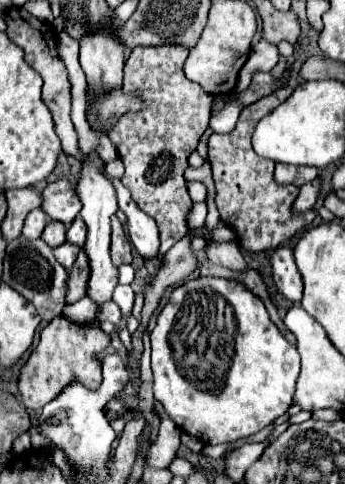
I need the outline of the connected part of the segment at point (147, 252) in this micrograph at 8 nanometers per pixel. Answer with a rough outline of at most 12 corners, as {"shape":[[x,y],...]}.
{"shape":[[111,179],[129,237],[143,259],[157,255],[155,219],[137,209],[127,187]]}

